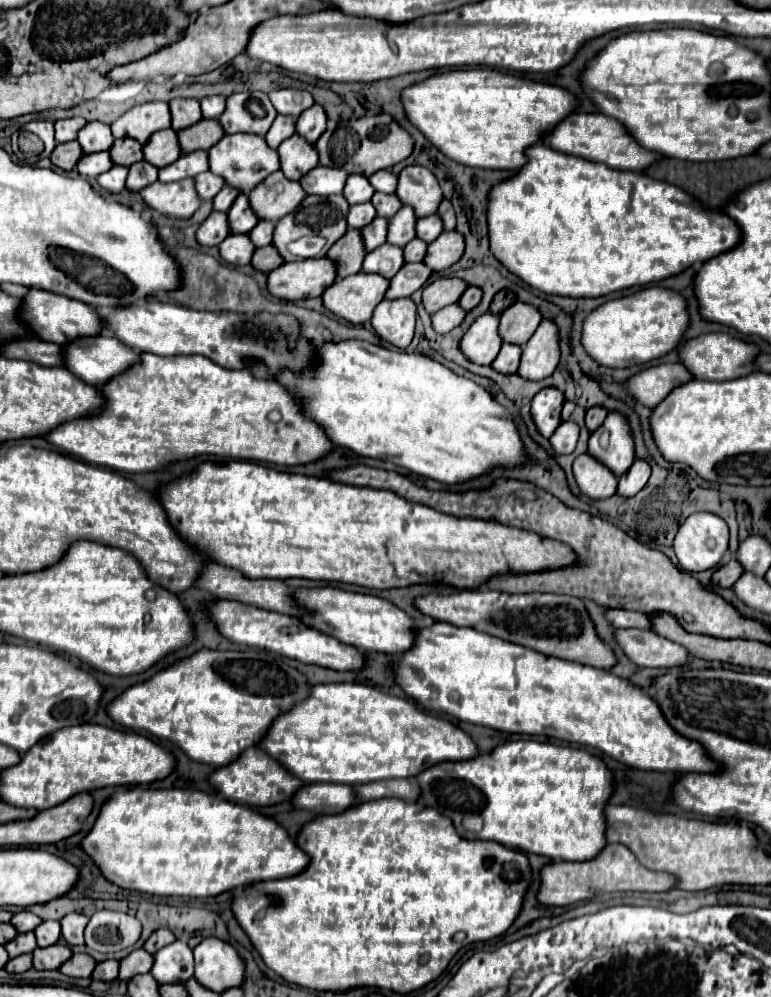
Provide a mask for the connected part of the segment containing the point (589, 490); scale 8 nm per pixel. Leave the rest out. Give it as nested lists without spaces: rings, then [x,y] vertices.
[[[587,453],[575,459],[573,477],[589,499],[607,499],[617,491],[617,477]]]

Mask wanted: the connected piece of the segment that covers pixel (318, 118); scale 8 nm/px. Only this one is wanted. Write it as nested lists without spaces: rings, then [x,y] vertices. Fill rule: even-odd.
[[[319,105],[309,107],[307,111],[303,111],[303,115],[297,117],[297,135],[307,139],[307,143],[315,143],[319,139],[319,135],[325,131],[325,111]]]

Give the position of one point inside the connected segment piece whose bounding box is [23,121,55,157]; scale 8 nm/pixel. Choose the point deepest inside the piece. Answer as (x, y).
(44, 129)

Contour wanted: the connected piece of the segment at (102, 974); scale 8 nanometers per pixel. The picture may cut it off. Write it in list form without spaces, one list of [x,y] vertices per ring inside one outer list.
[[[107,959],[107,961],[101,961],[95,965],[95,971],[93,971],[93,979],[99,979],[99,981],[113,981],[119,973],[119,961],[115,959]]]

